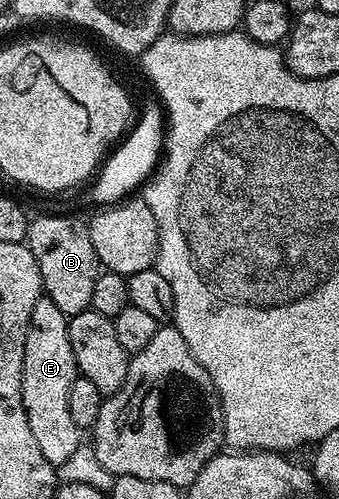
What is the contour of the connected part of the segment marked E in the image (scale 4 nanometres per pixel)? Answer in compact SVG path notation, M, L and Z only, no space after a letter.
M46 297L34 301L34 313L30 313L30 325L26 333L24 346L24 376L22 377L22 401L26 409L26 421L30 421L30 433L34 433L34 441L38 441L38 449L42 449L42 457L50 461L55 468L60 468L64 461L73 456L74 451L82 444L82 428L74 425L70 418L70 384L76 380L76 358L74 349L70 349L70 329L68 328L69 316L54 305Z

